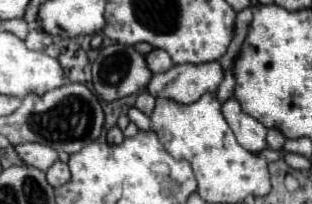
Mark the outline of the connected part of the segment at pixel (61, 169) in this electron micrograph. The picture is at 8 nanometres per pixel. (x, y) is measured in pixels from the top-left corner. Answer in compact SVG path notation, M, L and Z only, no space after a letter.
M56 161L48 171L46 171L46 179L52 187L60 187L64 185L68 179L70 179L70 169L66 163L62 161Z

